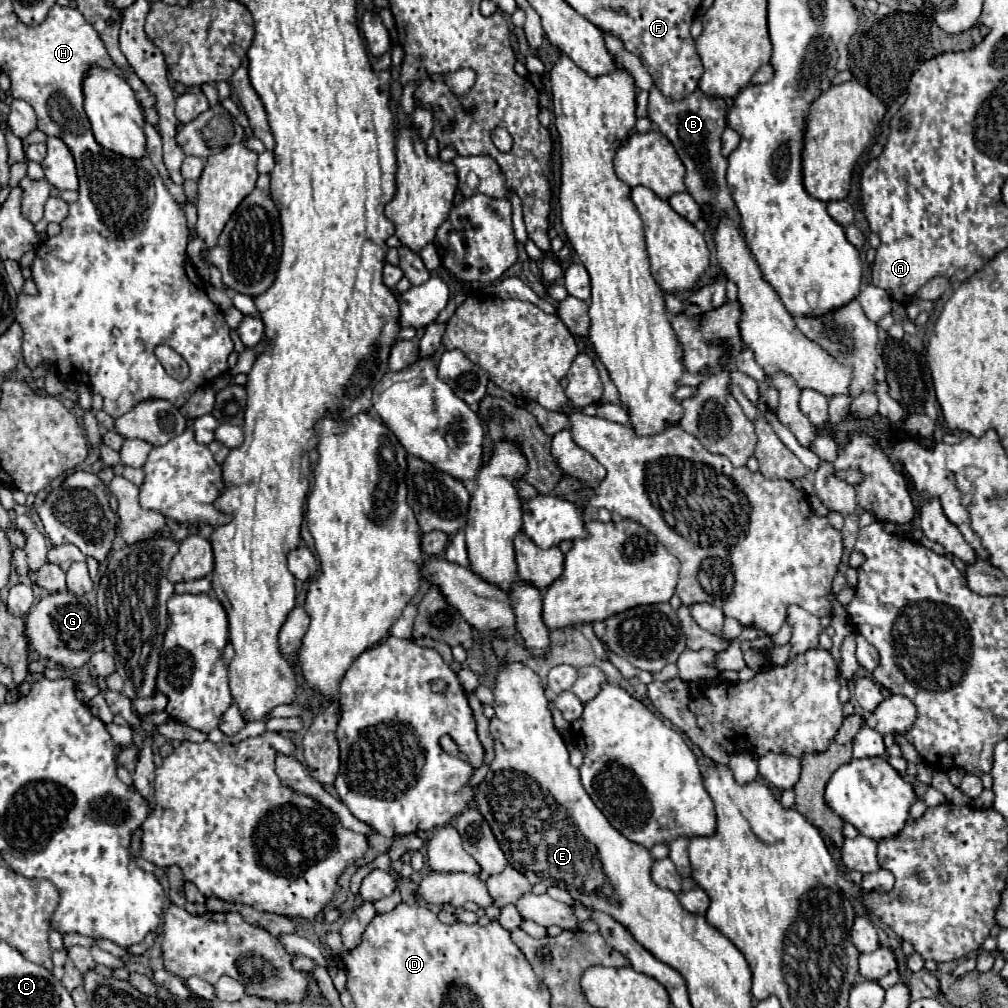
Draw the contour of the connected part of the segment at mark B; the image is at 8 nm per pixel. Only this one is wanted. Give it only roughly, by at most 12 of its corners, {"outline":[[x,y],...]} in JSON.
{"outline":[[614,35],[604,41],[626,71],[640,67],[648,117],[686,167],[700,205],[734,213],[720,153],[724,99],[700,89],[670,101]]}

